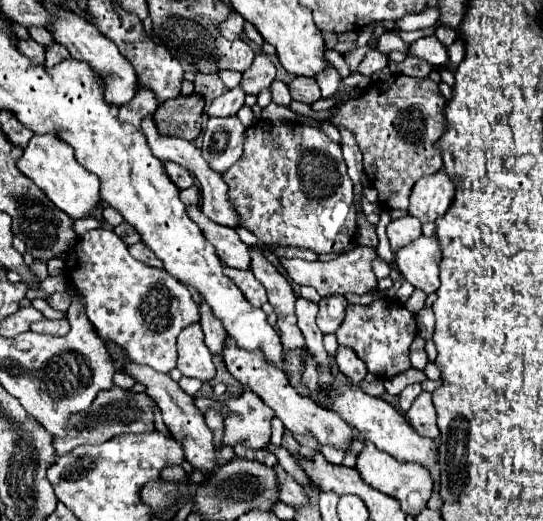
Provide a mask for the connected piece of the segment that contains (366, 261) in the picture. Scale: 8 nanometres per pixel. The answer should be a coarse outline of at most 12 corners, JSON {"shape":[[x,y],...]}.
{"shape":[[352,246],[328,262],[280,258],[286,274],[320,296],[378,286],[376,248]]}

